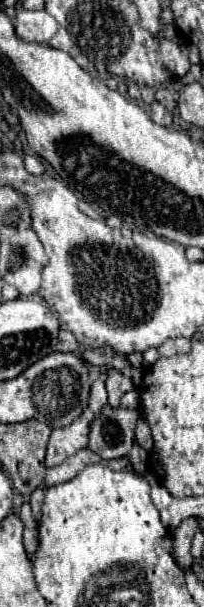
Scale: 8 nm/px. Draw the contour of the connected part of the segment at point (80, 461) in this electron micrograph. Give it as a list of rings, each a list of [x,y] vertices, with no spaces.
[[[89,448],[79,450],[77,454],[69,456],[63,464],[53,466],[53,468],[47,470],[47,474],[45,474],[45,486],[53,486],[55,482],[67,482],[67,480],[71,480],[77,472],[81,472],[91,462],[103,462],[103,458],[99,454],[95,454],[95,452],[91,452]]]

